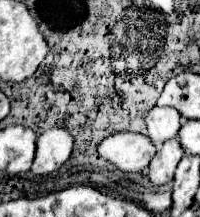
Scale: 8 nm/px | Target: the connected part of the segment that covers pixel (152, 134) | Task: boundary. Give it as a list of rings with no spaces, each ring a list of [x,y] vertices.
[[[155,106],[147,116],[145,116],[145,124],[147,124],[147,136],[151,138],[151,142],[155,146],[163,144],[165,140],[171,140],[177,136],[179,128],[181,128],[181,116],[175,108],[159,108]]]

